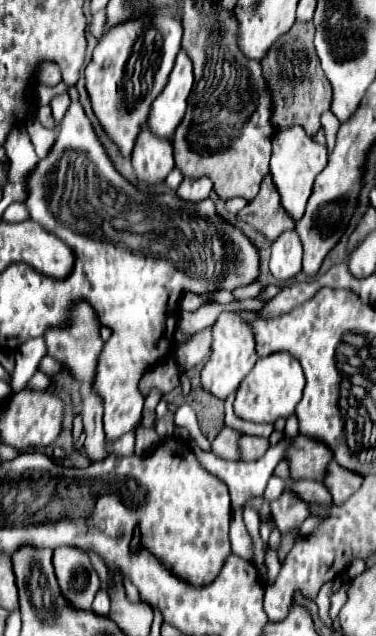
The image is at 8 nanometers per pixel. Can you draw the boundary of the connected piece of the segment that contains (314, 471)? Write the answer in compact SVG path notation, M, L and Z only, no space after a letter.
M298 435L286 457L290 461L290 477L324 481L328 463L334 459L334 453L318 439Z

